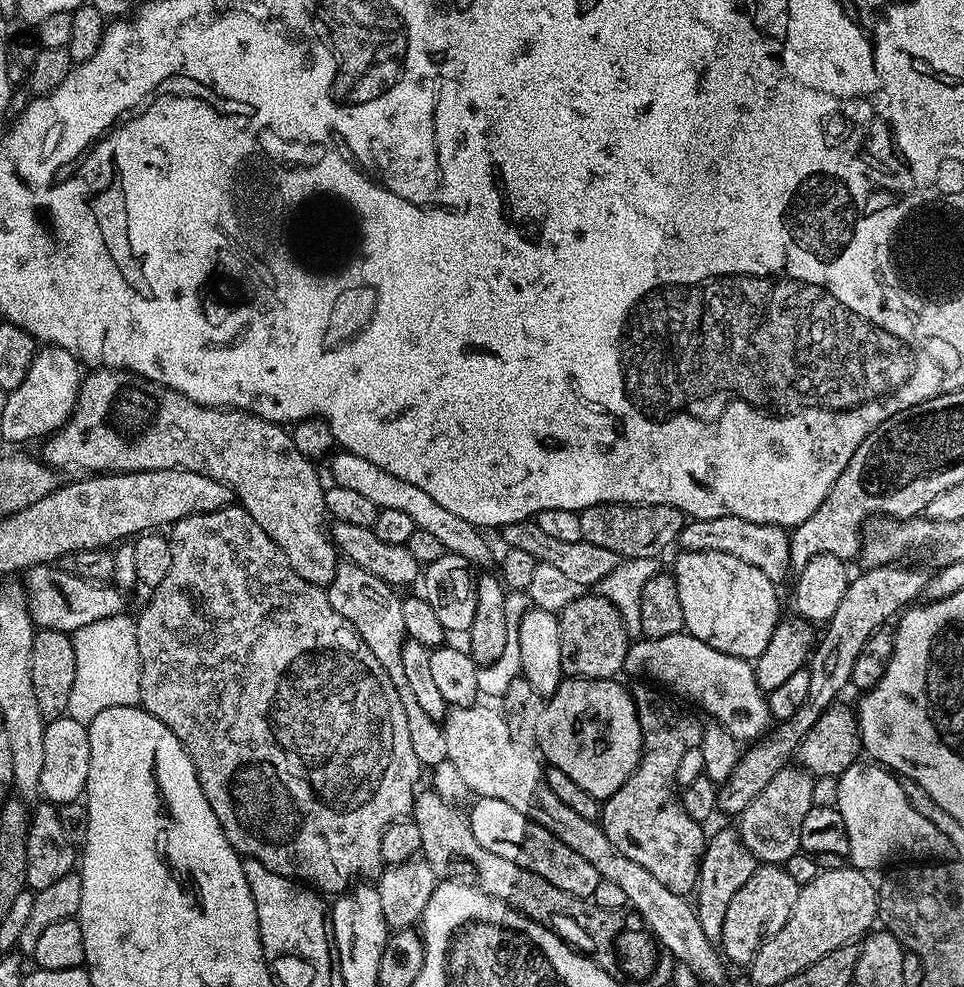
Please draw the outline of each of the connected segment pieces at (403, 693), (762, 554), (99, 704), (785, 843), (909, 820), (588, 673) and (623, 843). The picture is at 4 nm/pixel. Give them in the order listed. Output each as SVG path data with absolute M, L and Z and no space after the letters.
M340 562L336 565L336 573L326 586L326 591L330 598L330 606L334 606L334 610L338 610L342 618L352 623L360 640L366 642L366 646L370 646L370 654L374 654L374 658L382 662L382 670L390 674L390 682L394 682L398 698L402 698L402 706L406 710L406 730L410 730L410 742L421 765L433 766L447 760L441 725L431 720L422 711L422 706L418 706L418 701L410 691L410 685L406 683L406 673L402 671L402 646L406 637L402 626L401 597L396 596L397 589L382 582L382 578L374 578L374 574L362 570L362 566Z
M710 518L709 520L689 519L680 532L679 547L685 552L705 552L718 550L722 554L734 554L734 558L742 558L750 566L758 566L762 574L766 574L774 582L780 582L790 572L788 559L789 533L777 524L759 524L746 522L746 518Z
M131 615L102 618L71 633L74 646L74 686L66 714L85 726L93 718L114 706L140 704L140 655L136 637L136 621Z
M786 766L782 770L778 770L778 774L774 774L774 778L770 778L770 782L766 782L766 786L762 786L762 790L758 790L758 794L746 806L744 812L739 813L738 835L740 841L744 843L747 852L761 865L782 866L798 850L798 833L802 826L802 818L806 818L808 811L813 808L811 800L813 781L813 777L809 776L803 768Z
M857 762L851 764L851 766L846 769L846 771L837 779L837 798L835 803L835 808L842 814L842 822L846 826L846 834L848 835L848 850L846 853L847 859L849 860L851 867L859 868L861 870L869 870L868 868L880 868L883 866L887 860L892 860L895 856L924 856L920 858L928 858L931 852L940 852L943 848L946 848L946 839L942 833L939 832L926 818L922 818L917 814L913 803L910 801L909 795L904 794L905 785L901 783L899 779L893 776L893 773L889 769L875 763L867 762L868 764L863 764L863 762Z
M581 594L570 606L566 606L560 617L560 649L562 650L562 670L565 677L582 680L610 680L619 677L624 672L624 663L628 653L630 637L628 627L622 622L622 614L606 598L599 594Z
M644 684L631 689L642 738L640 761L630 778L626 778L626 782L622 782L622 786L618 786L618 790L614 790L614 794L603 801L598 824L603 828L606 838L626 858L638 863L647 873L654 874L670 890L688 894L695 889L696 881L700 878L706 831L701 821L690 818L690 814L684 812L672 788L682 754L700 746L702 724L690 713L675 708L662 693L655 692L660 690Z

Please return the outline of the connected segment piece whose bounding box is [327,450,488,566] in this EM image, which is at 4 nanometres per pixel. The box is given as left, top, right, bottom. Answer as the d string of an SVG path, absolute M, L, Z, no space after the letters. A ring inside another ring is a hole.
M343 450L331 453L327 461L328 468L332 471L331 483L335 486L346 486L346 490L354 490L363 494L367 500L374 502L378 509L403 510L409 518L414 518L414 526L427 530L431 536L439 538L445 553L466 558L469 565L484 564L488 560L488 544L484 541L485 533L476 525L466 522L466 518L458 518L458 514L450 514L426 490L418 490L411 482L405 482L395 474L382 470L382 466L374 466L374 462L366 462L366 458L358 458L358 454L350 454Z

